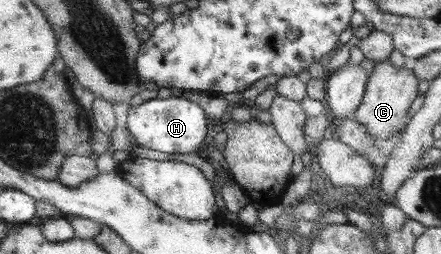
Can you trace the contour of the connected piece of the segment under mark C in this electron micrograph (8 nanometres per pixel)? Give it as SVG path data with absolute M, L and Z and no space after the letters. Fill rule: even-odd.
M377 61L369 74L367 93L360 108L353 114L352 119L360 121L368 127L377 139L390 139L398 130L406 128L410 120L406 117L410 106L418 98L418 84L420 79L413 71L412 65L405 64L402 68L396 67L390 61Z

